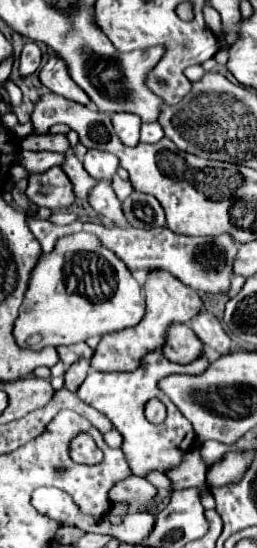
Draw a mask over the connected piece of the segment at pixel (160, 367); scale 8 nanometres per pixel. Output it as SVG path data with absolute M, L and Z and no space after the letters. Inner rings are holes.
M152 350L142 358L142 364L134 372L98 372L90 370L82 386L78 388L78 398L86 402L88 406L96 408L100 414L104 414L112 426L122 434L122 452L126 456L126 462L130 464L132 472L138 476L148 474L150 470L166 472L172 466L180 464L184 452L194 442L194 430L190 422L180 414L180 410L156 388L156 382L164 378L166 374L200 374L209 365L208 358L204 352L199 358L190 364L176 364L166 360L160 350ZM150 398L158 398L166 406L166 420L162 424L150 424L144 416L144 404Z

